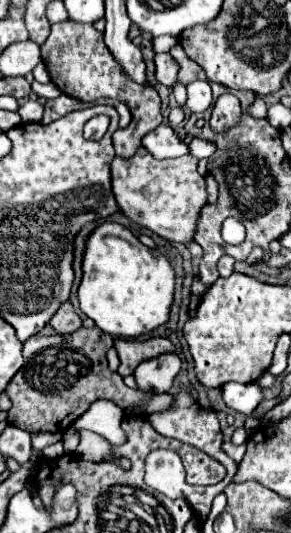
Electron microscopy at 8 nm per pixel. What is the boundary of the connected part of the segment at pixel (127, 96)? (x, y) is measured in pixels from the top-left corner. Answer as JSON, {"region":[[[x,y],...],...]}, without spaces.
{"region":[[[64,21],[52,25],[52,33],[46,39],[42,49],[42,61],[50,73],[52,83],[66,95],[72,95],[74,99],[80,99],[84,103],[92,103],[100,97],[112,97],[120,99],[128,105],[132,113],[132,121],[127,128],[118,129],[112,136],[113,146],[118,157],[132,157],[138,147],[142,145],[142,137],[156,129],[162,123],[162,111],[160,111],[160,97],[154,87],[142,87],[134,81],[130,81],[120,65],[114,61],[112,53],[108,51],[104,43],[104,35],[98,33],[92,25],[86,23],[74,23]]]}

